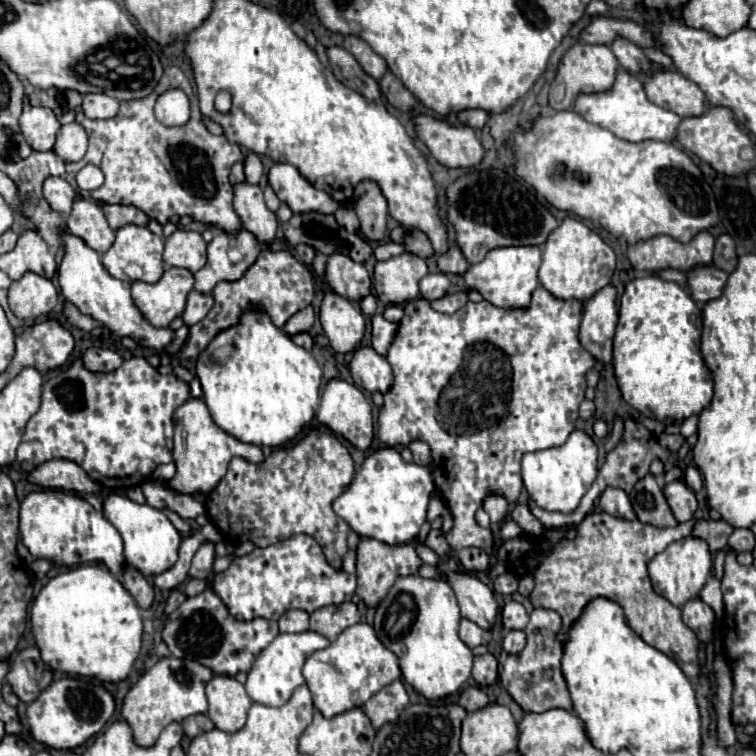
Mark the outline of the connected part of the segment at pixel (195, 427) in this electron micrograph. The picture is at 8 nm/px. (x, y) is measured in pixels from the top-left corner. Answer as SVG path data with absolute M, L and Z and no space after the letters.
M189 398L185 404L181 404L175 414L175 448L173 448L173 462L177 466L175 476L167 482L173 490L183 494L203 494L207 496L217 482L225 476L227 464L231 458L241 456L249 462L261 462L265 460L263 450L255 444L243 444L241 440L233 438L231 434L223 432L211 418L207 404L201 398Z

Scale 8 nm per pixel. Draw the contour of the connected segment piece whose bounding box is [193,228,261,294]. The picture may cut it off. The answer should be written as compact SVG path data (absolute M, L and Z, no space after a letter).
M245 228L235 234L219 230L207 244L207 264L193 274L195 290L209 294L221 280L239 280L259 252L261 242Z

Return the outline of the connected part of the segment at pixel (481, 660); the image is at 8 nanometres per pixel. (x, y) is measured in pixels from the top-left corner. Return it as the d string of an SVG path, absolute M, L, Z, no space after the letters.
M489 652L483 654L483 656L477 656L473 660L471 676L479 686L495 684L495 680L497 680L497 660L495 660L495 656L489 654Z

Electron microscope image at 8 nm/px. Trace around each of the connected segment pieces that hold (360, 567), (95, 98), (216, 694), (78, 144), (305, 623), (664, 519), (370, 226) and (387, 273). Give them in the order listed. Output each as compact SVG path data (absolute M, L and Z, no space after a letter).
M361 536L359 546L357 546L357 596L367 606L377 606L387 596L387 592L393 586L393 580L397 576L415 574L421 564L423 562L421 562L421 558L417 556L417 552L415 552L415 548L411 544L389 546L385 542Z
M103 92L83 96L83 112L87 118L99 118L99 120L113 118L119 112L119 104L121 104L119 100L113 100Z
M213 676L207 684L209 712L207 716L223 732L237 732L247 720L251 698L241 682L231 676Z
M71 122L61 126L57 132L57 140L53 146L53 152L63 158L65 162L77 162L87 152L87 132L81 128L81 124Z
M289 610L279 618L281 632L305 632L309 630L309 614L305 610Z
M653 474L641 478L633 486L633 490L629 492L629 500L641 522L655 526L677 526L677 520L673 518L663 490Z
M363 180L357 184L353 206L365 238L381 240L387 230L387 200L373 180Z
M411 252L375 264L373 288L385 304L405 304L419 296L419 280L427 274L427 262Z

